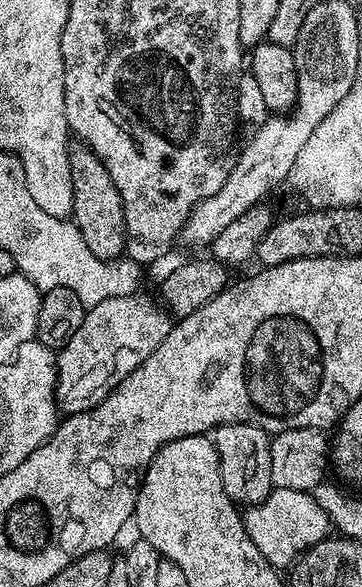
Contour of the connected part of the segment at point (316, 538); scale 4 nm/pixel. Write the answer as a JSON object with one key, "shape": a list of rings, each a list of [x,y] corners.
{"shape":[[[274,487],[263,503],[247,506],[244,511],[246,532],[252,537],[252,545],[276,569],[289,568],[298,556],[331,534],[330,518],[320,509],[309,491]]]}

